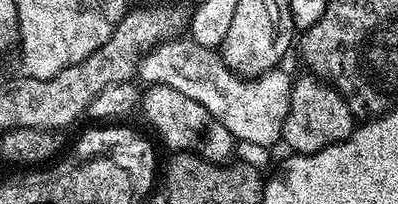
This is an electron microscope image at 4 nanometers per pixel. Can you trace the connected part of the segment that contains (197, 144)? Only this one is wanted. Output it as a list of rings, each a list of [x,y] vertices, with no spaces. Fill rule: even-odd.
[[[149,85],[141,97],[140,112],[146,115],[155,134],[174,152],[195,152],[197,156],[219,162],[229,161],[233,157],[230,155],[234,152],[236,141],[228,126],[224,126],[224,122],[217,120],[200,102],[196,102],[196,98],[188,98],[188,94],[182,94],[172,86]]]

